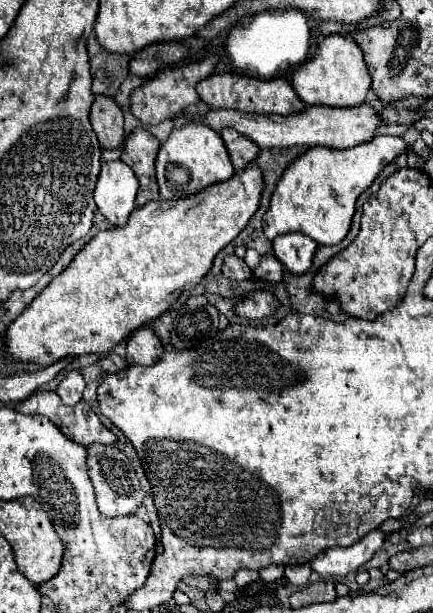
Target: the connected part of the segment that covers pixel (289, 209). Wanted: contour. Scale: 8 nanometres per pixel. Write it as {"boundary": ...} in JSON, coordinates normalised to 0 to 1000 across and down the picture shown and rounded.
{"boundary":[[[864,223],[859,230],[790,246],[716,240],[656,276],[628,315],[624,338],[610,347],[614,387],[628,393],[642,383],[693,377],[716,383],[734,400],[785,396],[808,374],[818,334],[831,315],[864,299],[896,263],[910,263],[933,246],[938,237],[924,223]]]}

